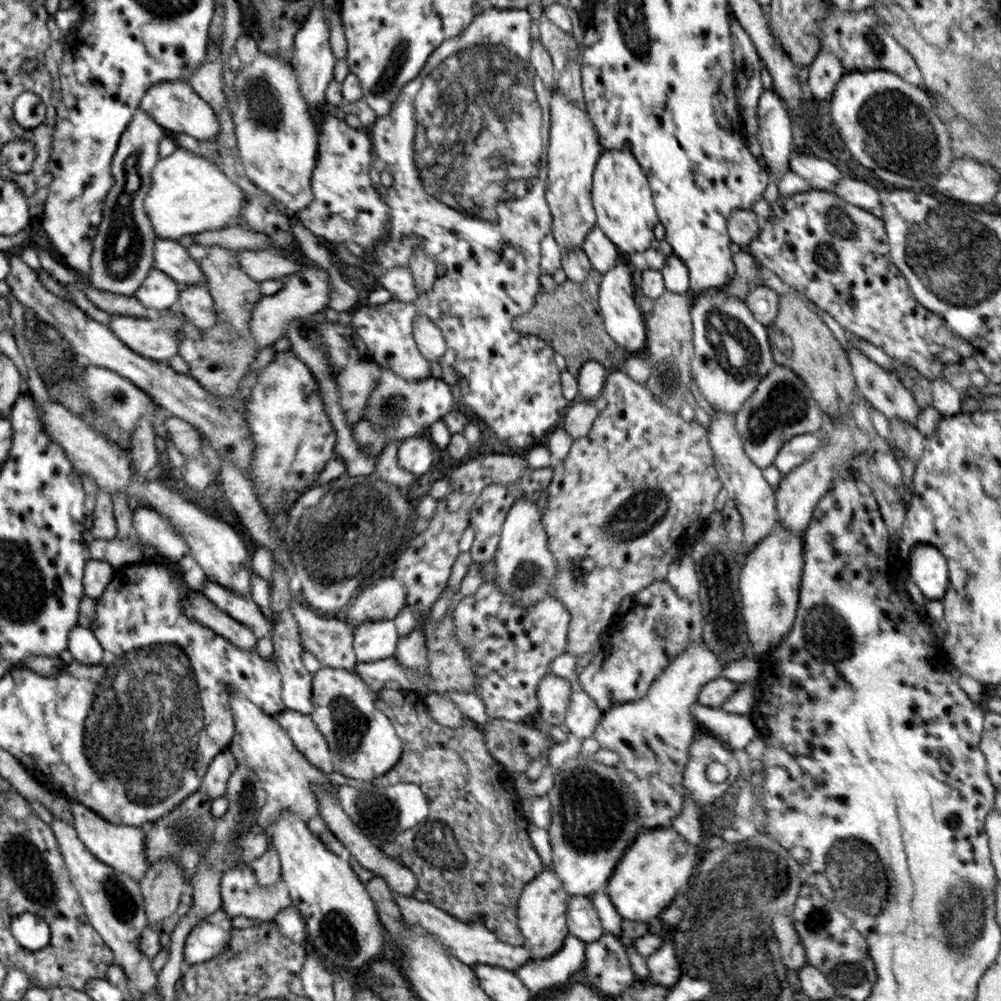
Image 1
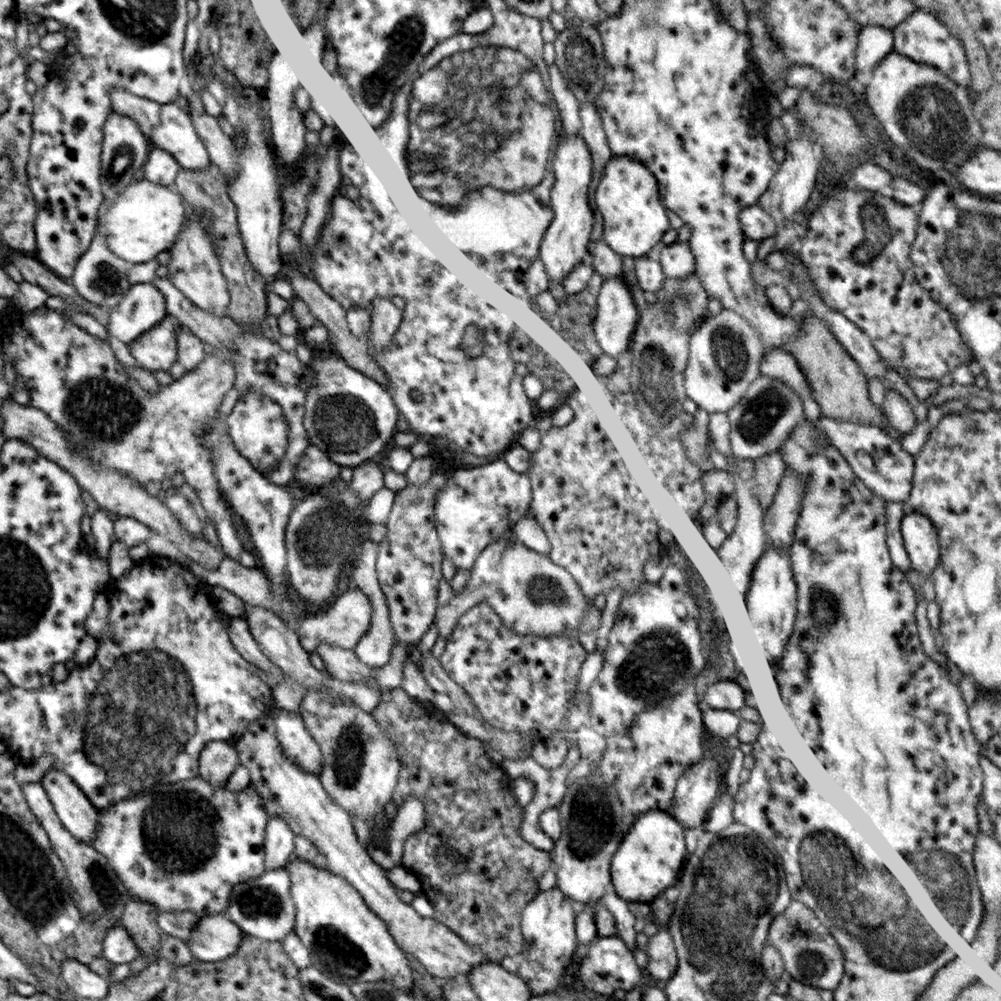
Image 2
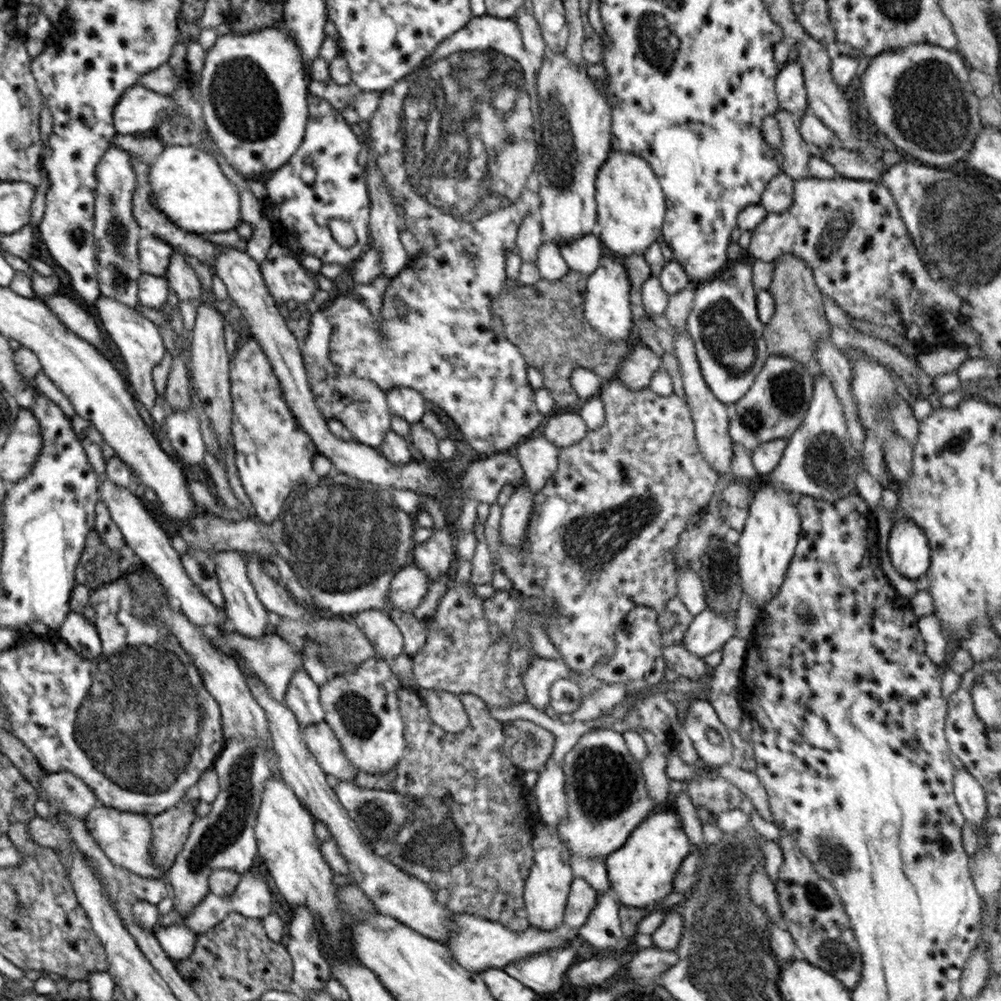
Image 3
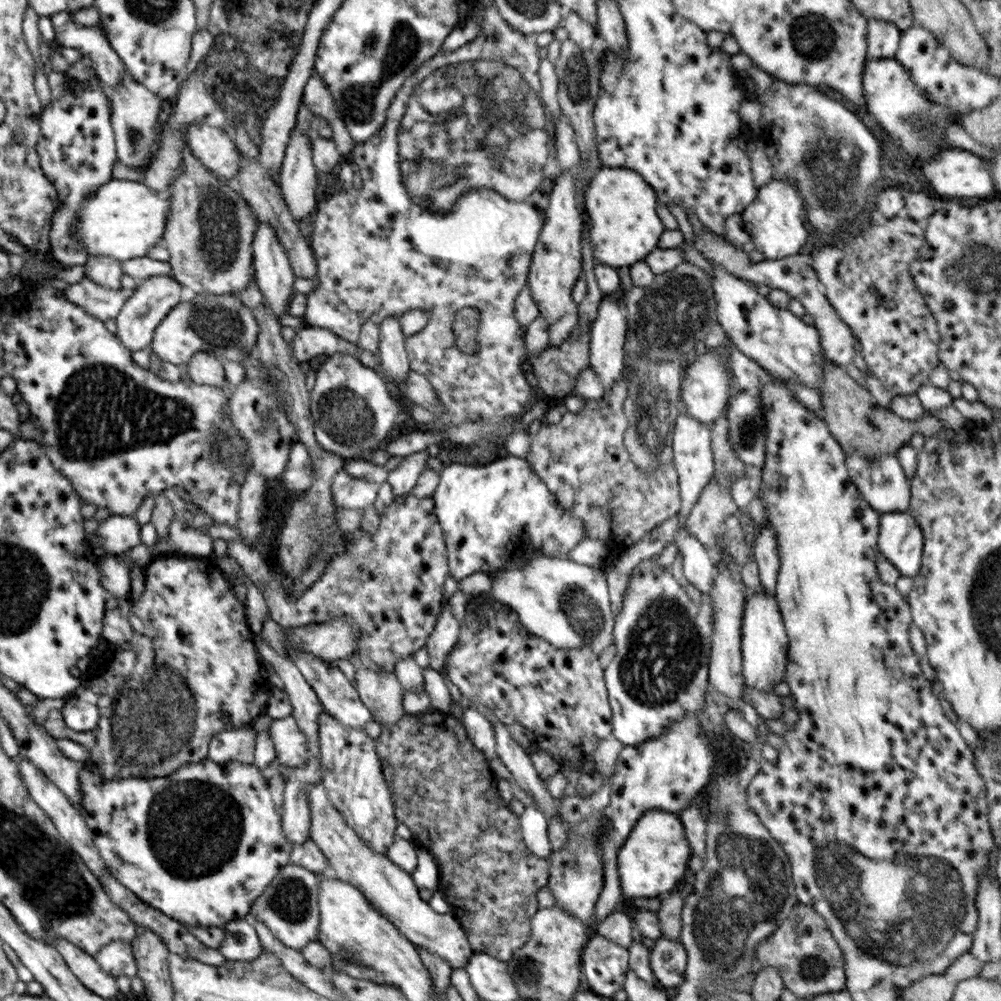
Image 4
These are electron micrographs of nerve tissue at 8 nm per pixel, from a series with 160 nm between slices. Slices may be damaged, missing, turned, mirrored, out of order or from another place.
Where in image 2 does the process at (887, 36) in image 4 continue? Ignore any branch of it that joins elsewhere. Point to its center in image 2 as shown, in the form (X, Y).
(876, 43)

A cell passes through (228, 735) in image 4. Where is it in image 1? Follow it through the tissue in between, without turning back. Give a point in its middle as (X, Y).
(215, 783)

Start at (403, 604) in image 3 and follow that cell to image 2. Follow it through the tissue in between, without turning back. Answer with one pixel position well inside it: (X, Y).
(346, 622)

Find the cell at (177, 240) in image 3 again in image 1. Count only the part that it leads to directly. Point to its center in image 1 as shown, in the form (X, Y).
(264, 264)

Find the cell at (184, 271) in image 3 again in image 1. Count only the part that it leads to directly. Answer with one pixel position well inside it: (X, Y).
(196, 302)

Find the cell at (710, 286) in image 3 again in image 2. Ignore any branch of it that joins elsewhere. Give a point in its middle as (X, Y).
(725, 352)

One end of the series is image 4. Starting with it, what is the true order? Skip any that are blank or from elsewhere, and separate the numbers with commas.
4, 2, 1, 3

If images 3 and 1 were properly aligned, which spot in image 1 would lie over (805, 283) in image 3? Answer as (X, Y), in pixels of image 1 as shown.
(799, 287)

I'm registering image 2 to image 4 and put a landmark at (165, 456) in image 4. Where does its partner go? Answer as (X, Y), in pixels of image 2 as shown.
(160, 460)

